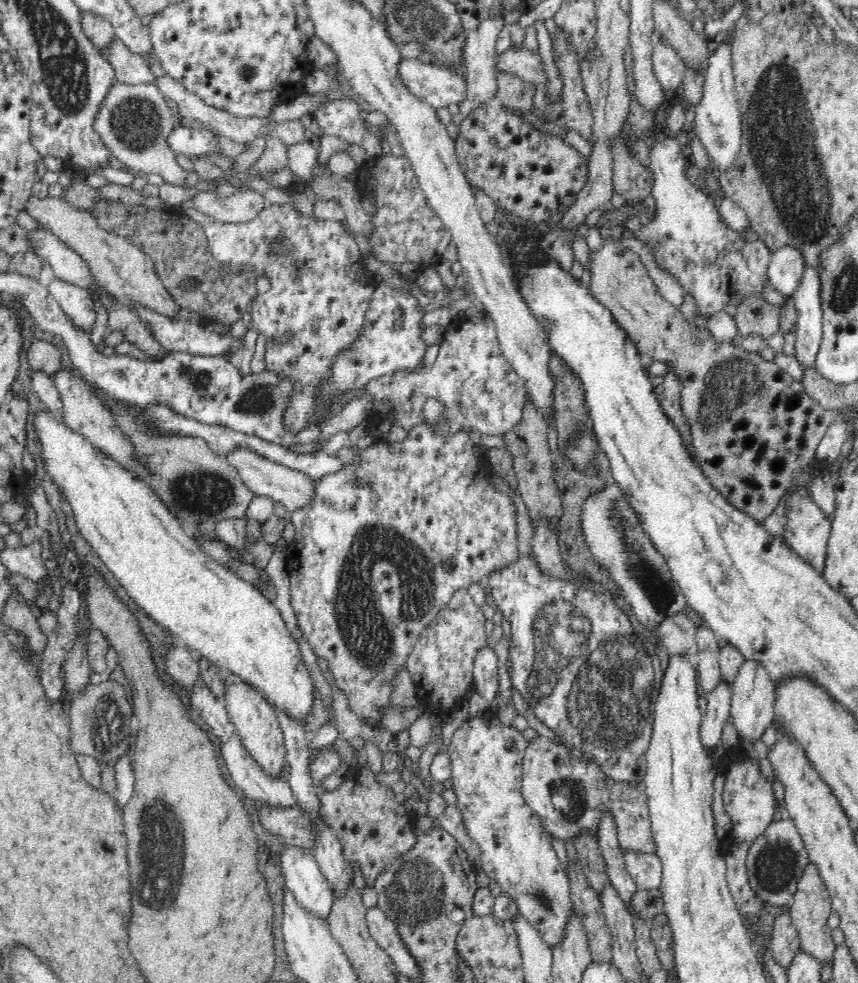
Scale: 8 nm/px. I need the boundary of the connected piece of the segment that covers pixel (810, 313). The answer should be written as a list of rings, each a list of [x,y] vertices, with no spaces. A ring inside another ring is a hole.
[[[804,266],[802,280],[790,295],[798,311],[796,321],[796,353],[799,364],[814,367],[816,355],[822,342],[823,311],[819,272]]]

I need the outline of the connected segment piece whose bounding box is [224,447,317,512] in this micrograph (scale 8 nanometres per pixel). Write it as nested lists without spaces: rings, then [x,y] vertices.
[[[236,447],[229,452],[228,456],[224,457],[236,468],[242,482],[256,495],[267,496],[273,501],[281,502],[288,512],[313,505],[317,483],[307,474],[302,474],[293,468],[266,459],[266,457],[262,457],[256,451],[246,447]]]

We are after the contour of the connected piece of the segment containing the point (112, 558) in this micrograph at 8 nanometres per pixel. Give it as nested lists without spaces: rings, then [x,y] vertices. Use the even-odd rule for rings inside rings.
[[[40,412],[37,414],[34,420],[35,430],[38,434],[38,444],[40,444],[40,450],[42,456],[42,462],[44,462],[44,468],[46,472],[50,475],[52,482],[58,486],[61,496],[64,496],[63,500],[66,502],[66,509],[72,510],[74,512],[74,518],[76,521],[76,526],[80,531],[80,534],[84,537],[84,540],[89,543],[90,547],[94,553],[98,555],[98,558],[106,564],[108,570],[114,574],[116,580],[124,587],[124,590],[135,600],[135,603],[143,608],[152,620],[158,624],[164,626],[168,633],[173,637],[177,638],[180,643],[186,644],[188,648],[192,650],[197,656],[206,657],[214,665],[218,665],[220,669],[230,670],[234,674],[240,676],[242,681],[249,683],[256,689],[260,690],[266,700],[273,704],[275,708],[282,709],[282,711],[288,713],[294,721],[298,721],[298,724],[305,724],[305,718],[309,717],[312,712],[313,700],[314,700],[314,685],[312,684],[312,679],[308,673],[308,668],[302,660],[302,655],[300,655],[300,648],[298,643],[294,641],[294,637],[282,616],[280,611],[270,602],[263,593],[250,584],[248,581],[241,579],[234,571],[226,569],[224,565],[220,565],[218,561],[210,559],[206,552],[203,552],[199,547],[199,544],[194,541],[194,538],[188,536],[184,532],[184,528],[180,525],[178,519],[170,514],[166,505],[158,498],[157,494],[147,485],[146,482],[138,479],[134,473],[128,471],[126,467],[122,467],[120,463],[114,461],[112,457],[106,456],[98,448],[94,447],[88,439],[82,437],[82,435],[77,432],[72,431],[68,425],[63,421],[62,413],[57,412]]]

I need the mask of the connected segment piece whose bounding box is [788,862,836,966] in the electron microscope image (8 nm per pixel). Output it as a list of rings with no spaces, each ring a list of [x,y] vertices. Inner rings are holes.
[[[813,862],[806,864],[806,868],[804,868],[800,880],[798,880],[794,900],[788,909],[792,924],[799,932],[802,950],[816,957],[822,965],[826,966],[826,964],[830,964],[832,966],[832,960],[834,960],[832,956],[834,956],[836,945],[832,941],[831,928],[826,923],[831,912],[831,897]]]

